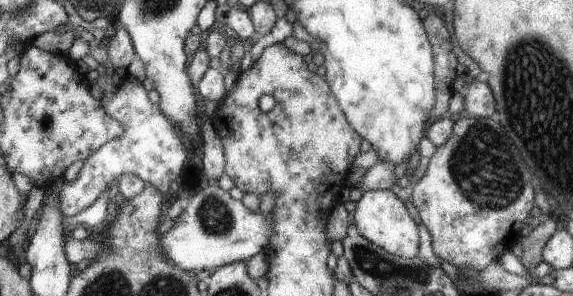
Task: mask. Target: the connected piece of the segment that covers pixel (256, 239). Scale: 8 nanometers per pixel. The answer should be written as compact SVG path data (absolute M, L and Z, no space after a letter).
M210 182L201 191L187 198L187 205L171 229L160 235L158 246L162 256L180 270L192 271L217 269L217 267L239 260L247 260L263 251L273 229L272 215L251 211L241 200L232 199L227 190Z

